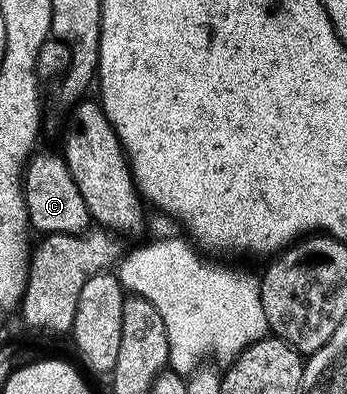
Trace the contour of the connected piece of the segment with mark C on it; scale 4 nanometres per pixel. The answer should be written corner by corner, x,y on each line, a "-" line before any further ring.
35,151
26,165
23,176
25,186
26,212
29,214
29,225
40,234
72,233
78,235
91,225
91,218
84,198
72,179
65,160
59,153

